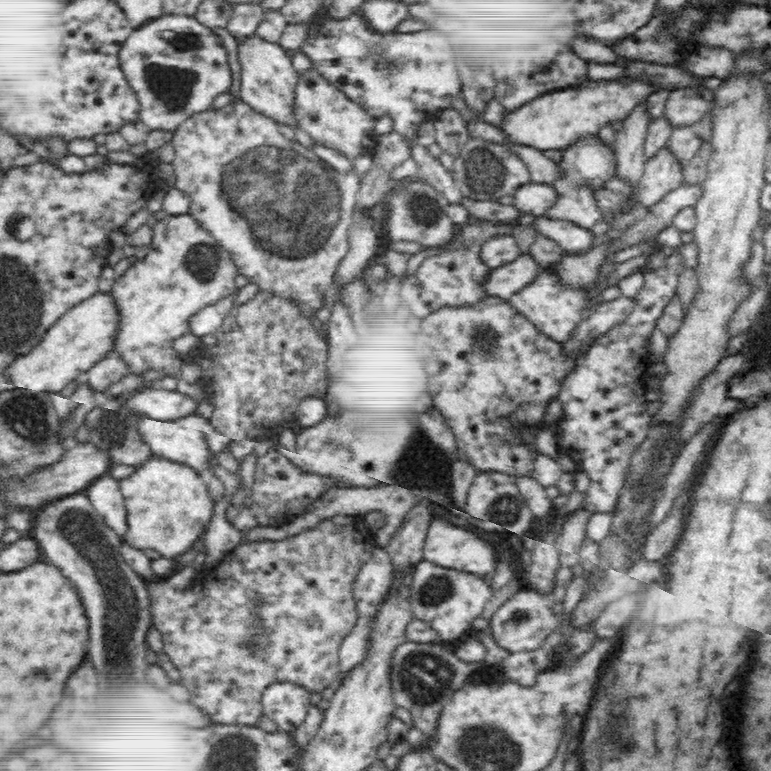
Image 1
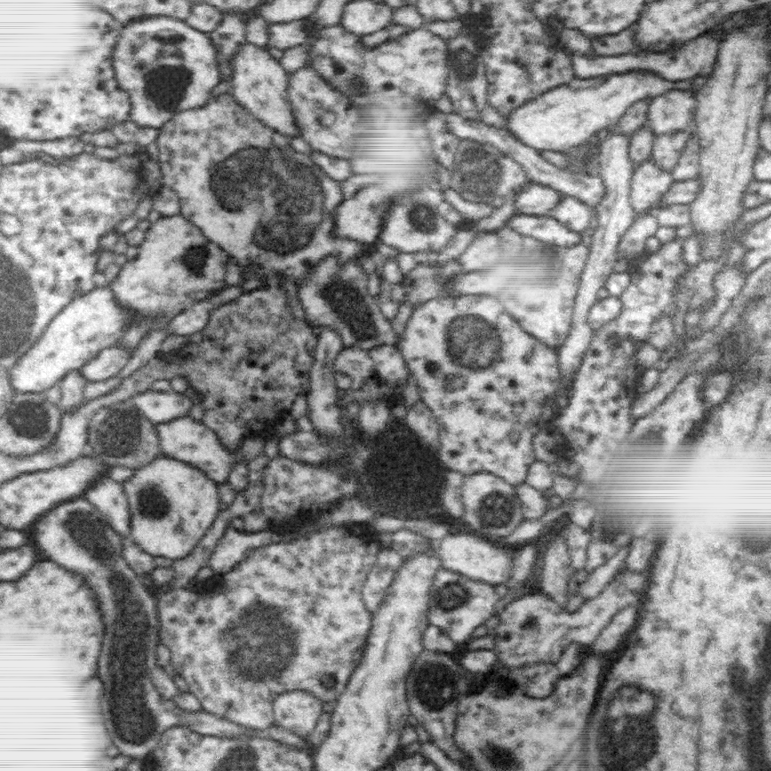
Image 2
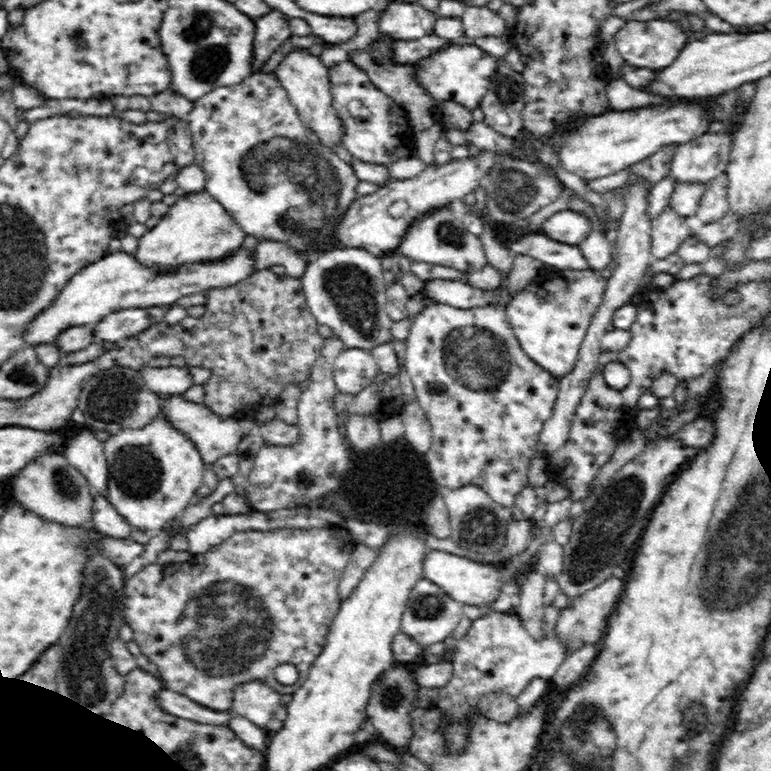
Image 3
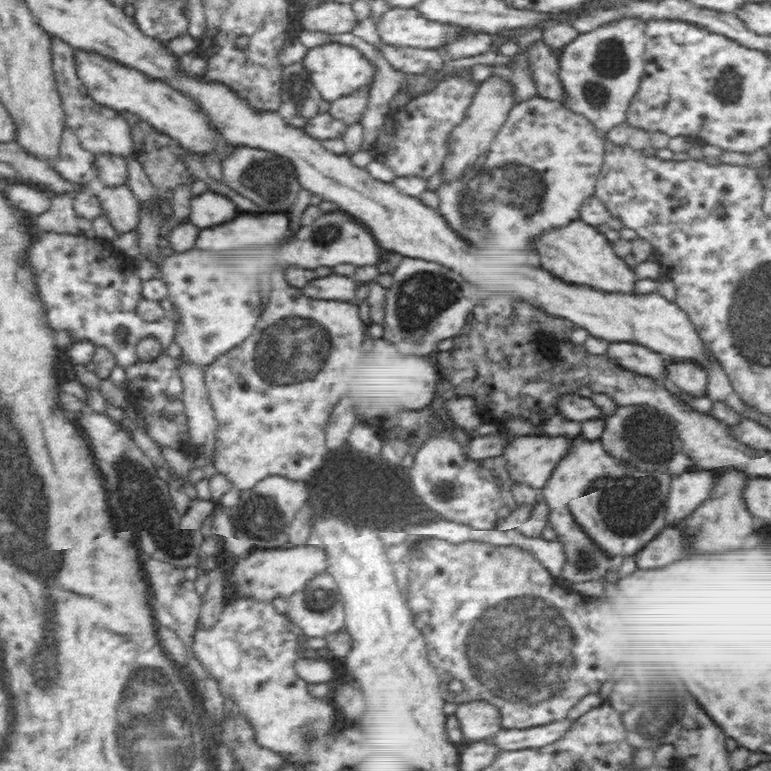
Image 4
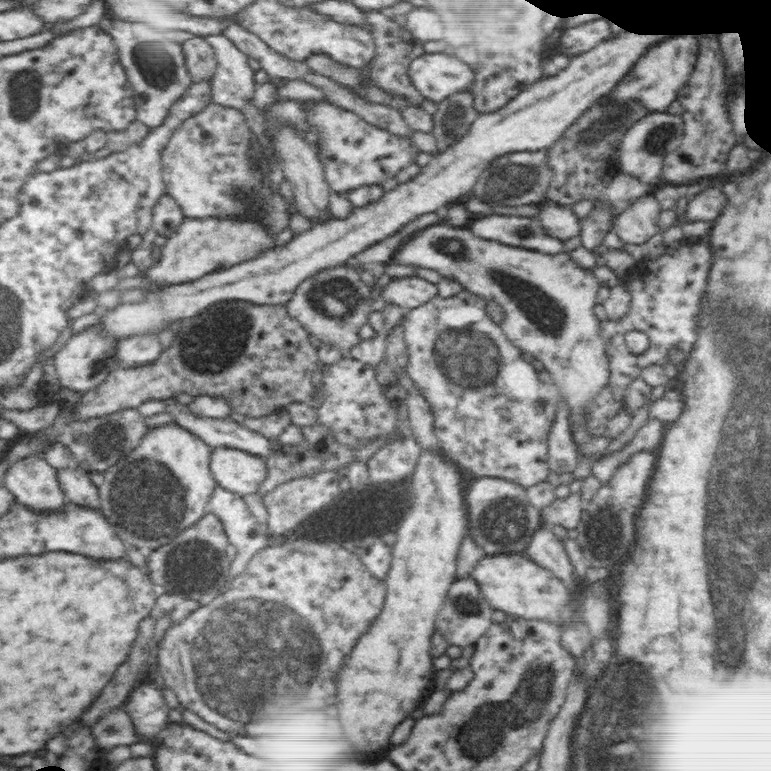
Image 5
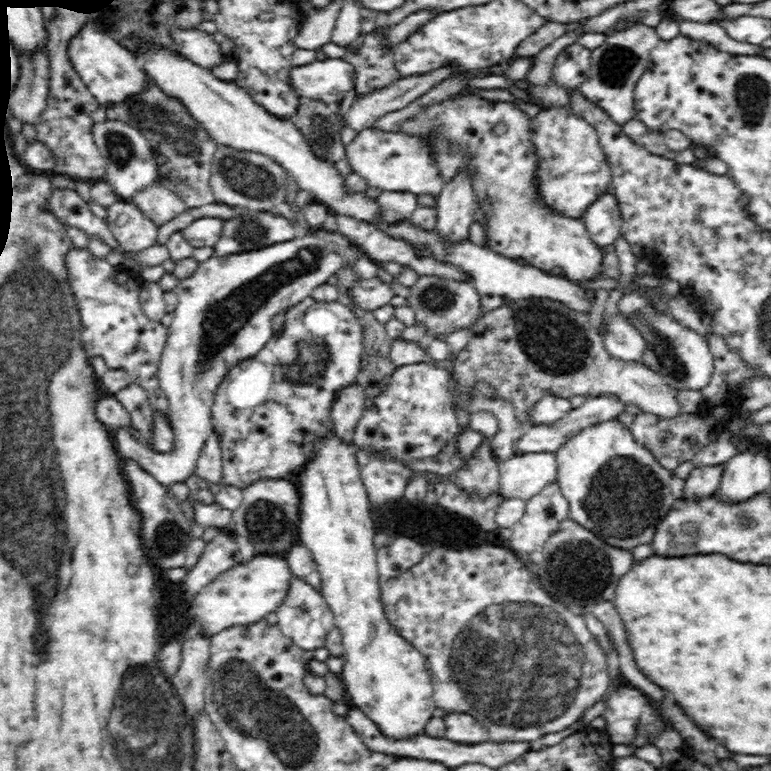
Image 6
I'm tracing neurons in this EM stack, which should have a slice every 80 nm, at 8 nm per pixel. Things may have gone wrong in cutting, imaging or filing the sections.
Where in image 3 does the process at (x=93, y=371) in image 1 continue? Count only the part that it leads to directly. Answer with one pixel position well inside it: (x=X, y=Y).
(x=128, y=323)

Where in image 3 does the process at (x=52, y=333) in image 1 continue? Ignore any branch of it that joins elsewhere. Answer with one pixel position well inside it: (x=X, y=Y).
(x=117, y=281)

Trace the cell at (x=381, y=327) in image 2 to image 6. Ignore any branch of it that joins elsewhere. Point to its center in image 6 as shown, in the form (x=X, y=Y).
(x=443, y=306)

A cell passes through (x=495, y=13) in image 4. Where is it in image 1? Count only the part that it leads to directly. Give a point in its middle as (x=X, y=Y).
(x=302, y=8)

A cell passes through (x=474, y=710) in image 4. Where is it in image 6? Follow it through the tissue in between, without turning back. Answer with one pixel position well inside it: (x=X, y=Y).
(x=462, y=729)

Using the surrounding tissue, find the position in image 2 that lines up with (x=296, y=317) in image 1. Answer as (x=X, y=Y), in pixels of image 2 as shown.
(x=287, y=314)

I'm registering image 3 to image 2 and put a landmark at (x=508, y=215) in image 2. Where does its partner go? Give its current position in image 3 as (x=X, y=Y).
(x=530, y=233)

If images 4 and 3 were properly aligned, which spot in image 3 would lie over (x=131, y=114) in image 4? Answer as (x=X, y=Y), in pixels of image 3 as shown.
(x=664, y=148)

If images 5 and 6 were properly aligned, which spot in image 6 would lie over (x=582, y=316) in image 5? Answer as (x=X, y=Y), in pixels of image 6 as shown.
(x=188, y=316)

